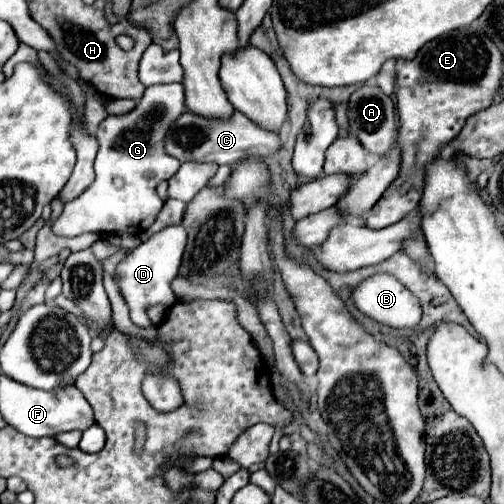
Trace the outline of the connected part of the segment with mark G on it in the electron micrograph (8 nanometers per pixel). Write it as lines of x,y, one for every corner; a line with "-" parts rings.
181,84
149,86
137,106
121,116
107,116
95,136
99,152
95,158
95,182
63,208
51,230
59,236
77,236
85,232
97,234
141,234
157,218
163,200
157,196
161,180
169,180
181,162
167,154
165,138
175,120
185,112
185,92

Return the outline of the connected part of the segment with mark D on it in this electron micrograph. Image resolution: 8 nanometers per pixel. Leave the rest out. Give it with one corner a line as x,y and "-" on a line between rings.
167,226
161,232
153,234
147,242
137,246
133,252
127,252
127,256
117,266
119,288
121,288
121,294
123,294
129,310
131,310
131,322
135,326
155,328
153,322
147,318
145,310
153,304
165,304
165,306
175,304
177,298
175,298
169,284
177,276
177,270
181,266
185,242
187,242
187,234
185,234
183,226

